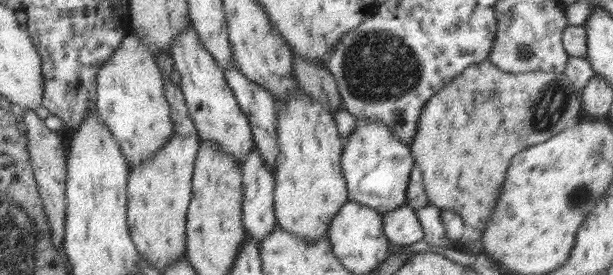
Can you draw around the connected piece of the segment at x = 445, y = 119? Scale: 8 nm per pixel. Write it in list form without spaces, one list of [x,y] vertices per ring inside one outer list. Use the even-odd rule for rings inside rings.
[[[488,58],[467,67],[455,79],[451,79],[441,92],[427,100],[410,145],[430,204],[441,210],[455,211],[461,215],[464,224],[471,224],[483,232],[489,215],[493,213],[491,208],[495,207],[509,160],[523,148],[541,144],[566,128],[576,126],[580,123],[578,116],[581,107],[580,91],[573,88],[564,72],[557,75],[543,71],[509,74],[499,70]]]

